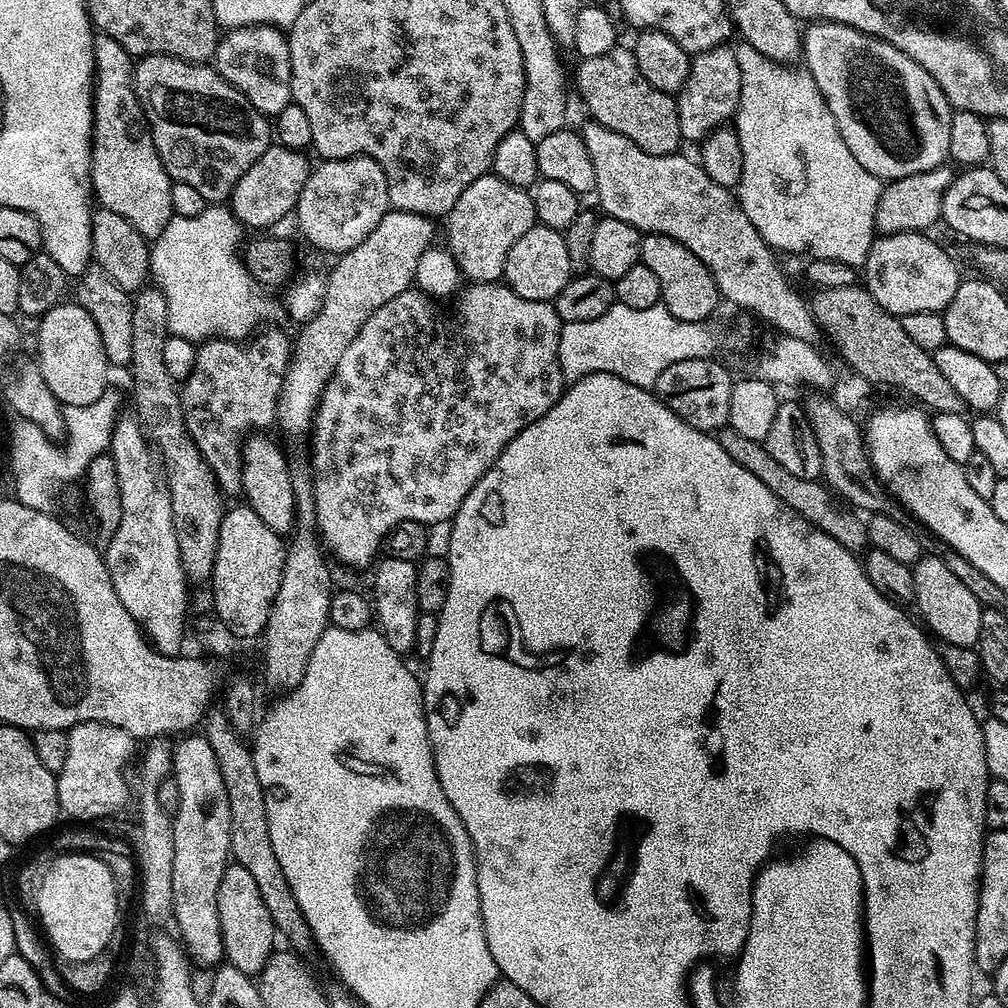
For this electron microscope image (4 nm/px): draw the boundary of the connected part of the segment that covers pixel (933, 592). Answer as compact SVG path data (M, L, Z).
M921 555L911 569L914 574L914 608L920 611L919 619L926 625L927 631L945 644L953 643L964 648L979 645L982 626L980 599L970 594L966 585L956 575L950 574L946 565L934 555Z

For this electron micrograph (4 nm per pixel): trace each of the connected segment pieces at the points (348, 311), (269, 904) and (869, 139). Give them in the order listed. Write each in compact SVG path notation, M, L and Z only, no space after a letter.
M389 210L362 242L337 259L340 261L333 266L332 273L327 273L324 297L319 310L309 320L303 321L301 328L304 329L294 336L292 361L288 364L288 372L284 376L284 385L278 398L276 424L286 435L309 435L316 419L316 405L319 404L320 396L334 374L338 361L342 359L346 346L350 346L350 342L358 338L358 330L362 330L366 318L370 318L370 314L374 314L378 306L386 306L390 298L398 298L398 294L409 291L415 285L418 258L422 258L422 254L426 254L426 250L433 247L435 241L432 239L436 236L436 228L432 224L435 223L431 216Z
M220 706L209 707L205 712L202 721L202 735L214 749L226 787L226 796L230 805L230 854L233 861L253 875L271 920L274 921L277 931L283 937L285 935L288 938L291 943L289 945L298 952L311 949L314 942L312 933L297 904L297 899L293 896L293 891L290 890L290 884L286 881L282 866L279 865L271 845L269 819L266 818L265 795L258 779L258 772L254 767L251 747L246 743L245 737L236 732L234 726L230 726L230 718Z
M817 20L803 29L802 64L814 78L830 114L834 114L838 134L842 134L842 142L850 146L850 154L880 181L891 182L910 174L922 174L941 167L948 160L950 118L954 109L938 82L934 82L914 58L906 58L902 50L845 24Z

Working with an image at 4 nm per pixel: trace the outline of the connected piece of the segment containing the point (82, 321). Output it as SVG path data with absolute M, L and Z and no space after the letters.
M61 302L42 316L37 324L36 361L51 393L63 407L92 405L108 388L106 380L110 365L102 348L101 335L89 312L75 302Z

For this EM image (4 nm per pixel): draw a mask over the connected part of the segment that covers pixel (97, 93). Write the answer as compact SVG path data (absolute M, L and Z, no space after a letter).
M103 34L96 41L96 79L92 111L92 190L97 205L122 214L138 234L151 242L172 221L170 190L174 183L154 146L152 131L132 81L134 57L114 38Z

